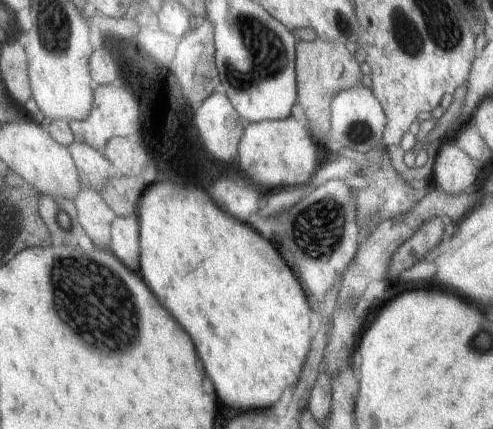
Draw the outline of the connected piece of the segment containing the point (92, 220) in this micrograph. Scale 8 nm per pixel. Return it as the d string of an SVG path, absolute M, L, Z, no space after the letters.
M83 188L75 202L79 208L79 220L97 244L97 248L109 248L113 236L113 222L119 218L119 214L107 204L103 194L93 188Z

